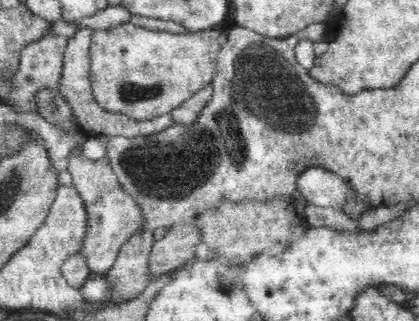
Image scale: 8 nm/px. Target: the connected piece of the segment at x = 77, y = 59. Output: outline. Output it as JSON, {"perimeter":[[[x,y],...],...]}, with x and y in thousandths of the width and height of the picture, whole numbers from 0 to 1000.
{"perimeter":[[[198,87],[184,97],[174,115],[162,118],[162,143],[150,171],[150,215],[146,227],[146,252],[141,287],[155,299],[155,312],[165,318],[193,408],[203,417],[227,427],[243,424],[298,424],[327,427],[377,417],[379,411],[403,402],[415,386],[408,355],[370,361],[365,371],[327,377],[298,355],[274,355],[265,346],[248,343],[236,330],[222,299],[217,280],[217,181],[212,181],[212,146],[217,146],[217,115],[222,115],[222,87]]]}

